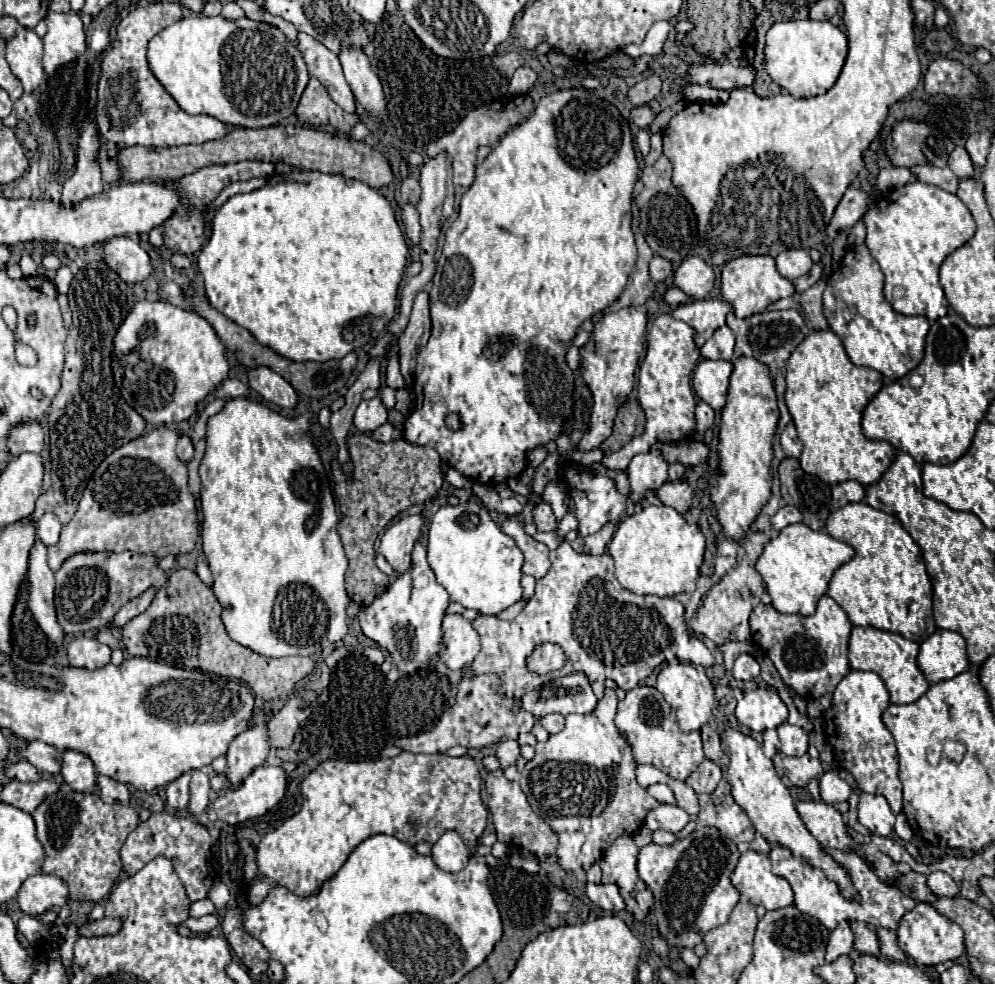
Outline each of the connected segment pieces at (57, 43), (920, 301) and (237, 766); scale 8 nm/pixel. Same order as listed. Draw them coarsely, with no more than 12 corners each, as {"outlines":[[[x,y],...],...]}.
{"outlines":[[[79,14],[45,16],[43,68],[59,66],[85,52]],[[913,182],[865,214],[885,300],[929,322],[939,266],[975,234],[955,194]],[[265,726],[241,732],[227,752],[229,788],[267,758]]]}

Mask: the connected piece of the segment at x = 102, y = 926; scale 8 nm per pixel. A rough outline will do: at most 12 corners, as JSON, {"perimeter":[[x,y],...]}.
{"perimeter":[[103,918],[81,926],[81,936],[113,936],[121,918]]}

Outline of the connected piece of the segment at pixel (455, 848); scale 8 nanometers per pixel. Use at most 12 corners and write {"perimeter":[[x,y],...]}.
{"perimeter":[[449,830],[433,844],[431,858],[445,872],[469,862],[467,844]]}

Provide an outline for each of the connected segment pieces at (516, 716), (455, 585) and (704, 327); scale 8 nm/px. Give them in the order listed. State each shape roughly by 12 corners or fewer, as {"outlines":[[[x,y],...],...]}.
{"outlines":[[[495,672],[467,674],[457,704],[431,732],[401,738],[407,752],[487,748],[539,722],[501,694]],[[481,502],[445,504],[427,560],[453,602],[521,600],[523,554]],[[721,298],[691,300],[673,310],[703,346],[731,312]]]}

